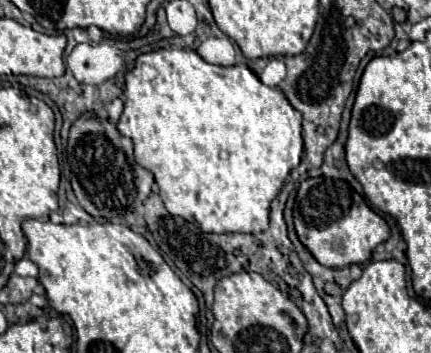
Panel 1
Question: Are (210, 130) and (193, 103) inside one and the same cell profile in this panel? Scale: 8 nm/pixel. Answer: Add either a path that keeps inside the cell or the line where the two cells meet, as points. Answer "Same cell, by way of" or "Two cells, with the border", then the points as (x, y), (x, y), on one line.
Same cell, by way of (208, 124), (198, 119)

